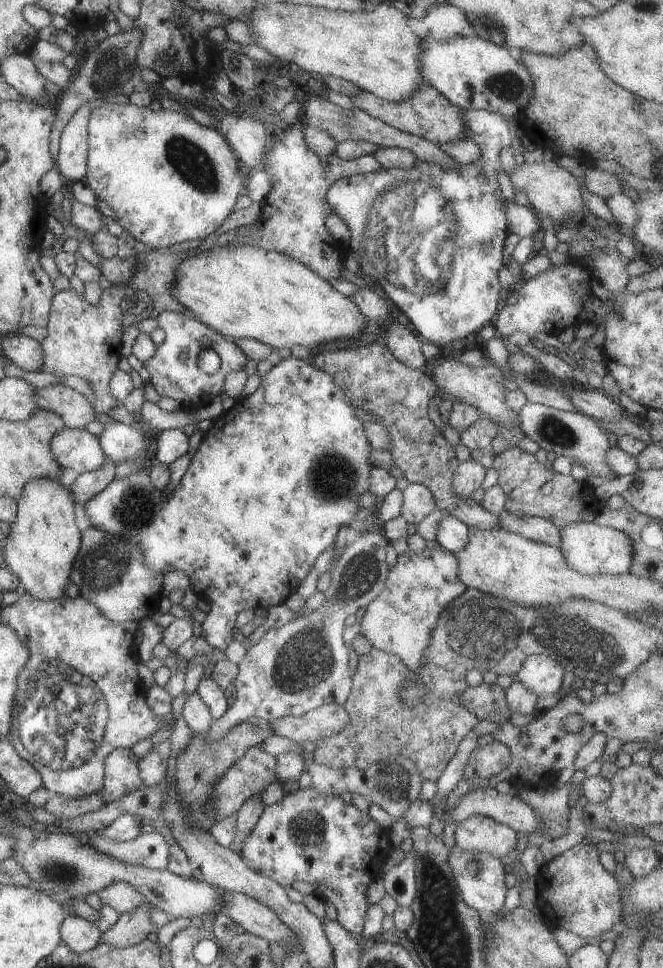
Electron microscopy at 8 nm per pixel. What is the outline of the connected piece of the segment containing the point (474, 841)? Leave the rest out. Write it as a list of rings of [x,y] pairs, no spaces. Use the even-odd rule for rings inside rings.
[[[471,815],[457,824],[454,842],[463,851],[488,852],[501,859],[515,846],[515,833],[492,818]]]

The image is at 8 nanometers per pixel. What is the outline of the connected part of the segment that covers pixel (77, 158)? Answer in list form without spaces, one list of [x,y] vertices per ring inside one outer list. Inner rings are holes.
[[[85,103],[77,107],[61,129],[55,167],[61,179],[68,180],[71,184],[83,180],[86,171],[89,117],[90,108]]]

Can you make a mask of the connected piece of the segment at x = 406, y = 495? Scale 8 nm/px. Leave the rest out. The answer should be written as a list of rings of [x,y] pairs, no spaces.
[[[408,483],[401,491],[400,515],[409,524],[416,525],[424,516],[435,509],[431,491],[421,483]]]

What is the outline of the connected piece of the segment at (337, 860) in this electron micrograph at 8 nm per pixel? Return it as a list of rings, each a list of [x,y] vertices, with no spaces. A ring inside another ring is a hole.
[[[309,785],[291,793],[284,792],[279,800],[264,806],[257,822],[242,842],[241,857],[252,871],[273,879],[283,888],[291,886],[296,880],[309,882],[313,886],[312,892],[334,904],[337,922],[355,935],[362,931],[369,906],[366,888],[373,878],[378,877],[383,861],[376,847],[380,834],[381,828],[367,813],[360,812],[352,803],[345,803],[340,796],[322,795]]]

